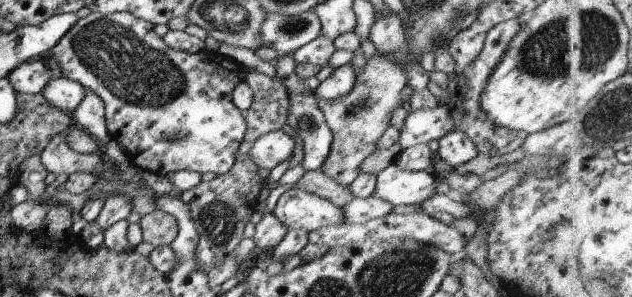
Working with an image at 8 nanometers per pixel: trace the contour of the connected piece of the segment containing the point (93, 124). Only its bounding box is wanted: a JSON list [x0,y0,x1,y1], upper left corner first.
[71,89,111,150]

